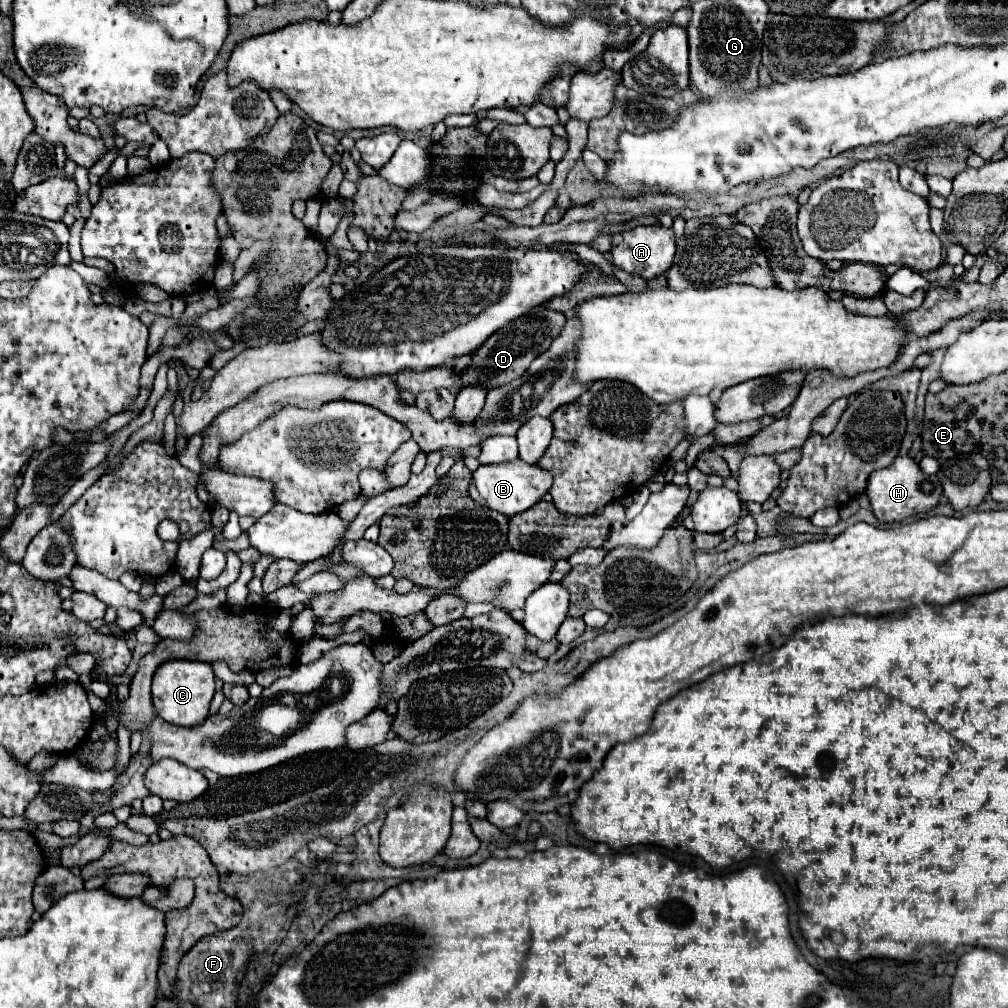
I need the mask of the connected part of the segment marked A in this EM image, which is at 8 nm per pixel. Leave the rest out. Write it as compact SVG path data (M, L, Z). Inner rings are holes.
M637 226L633 230L625 230L619 234L613 234L611 238L611 258L613 264L637 274L645 280L655 278L659 274L665 274L673 262L673 254L675 254L675 234L673 228L665 228L665 226Z

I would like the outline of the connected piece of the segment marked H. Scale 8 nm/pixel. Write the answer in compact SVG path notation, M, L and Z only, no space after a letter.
M897 456L897 460L893 460L889 468L873 472L867 484L867 496L869 496L871 508L877 520L881 522L901 522L909 516L923 514L939 504L941 494L943 494L943 488L939 478L923 474L919 464L909 456Z

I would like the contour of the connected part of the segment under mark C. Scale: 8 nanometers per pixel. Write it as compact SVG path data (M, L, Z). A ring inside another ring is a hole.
M169 660L153 676L153 706L157 716L175 726L197 726L209 716L209 704L215 694L215 674L211 664L197 664L197 660Z

